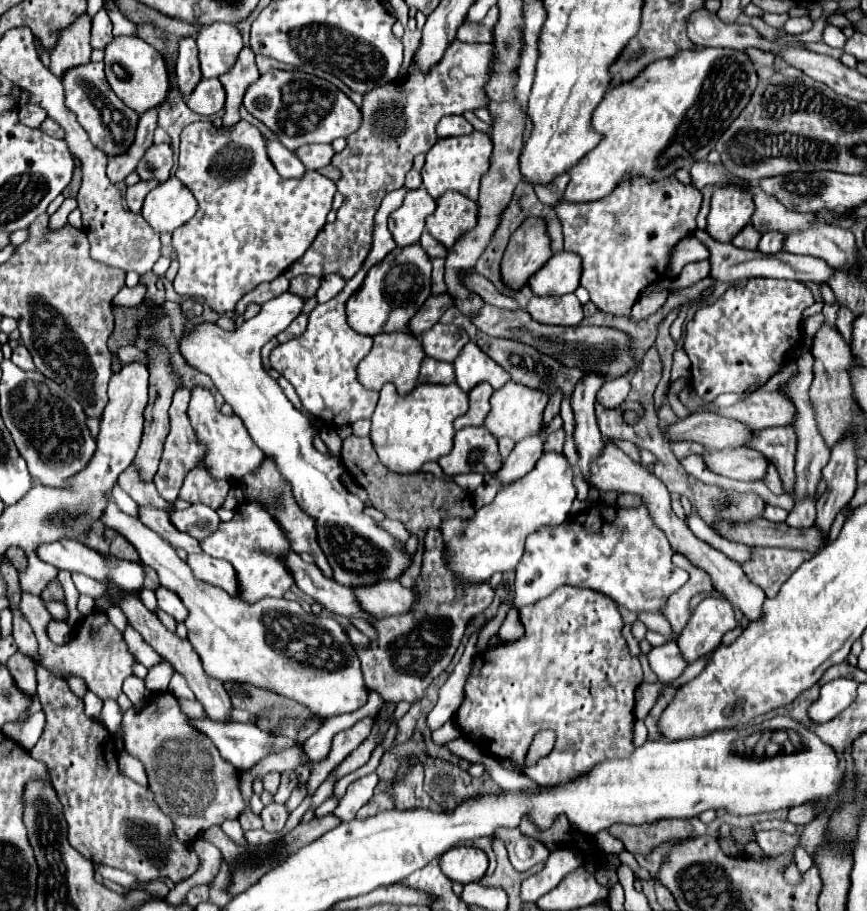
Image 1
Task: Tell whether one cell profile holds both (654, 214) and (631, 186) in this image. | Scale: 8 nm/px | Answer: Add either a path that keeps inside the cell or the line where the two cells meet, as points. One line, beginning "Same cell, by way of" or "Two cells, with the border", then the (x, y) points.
Same cell, by way of (654, 216)

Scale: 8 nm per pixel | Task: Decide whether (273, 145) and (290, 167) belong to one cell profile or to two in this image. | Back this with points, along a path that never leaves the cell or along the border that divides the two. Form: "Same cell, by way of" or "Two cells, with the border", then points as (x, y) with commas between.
Same cell, by way of (277, 161)

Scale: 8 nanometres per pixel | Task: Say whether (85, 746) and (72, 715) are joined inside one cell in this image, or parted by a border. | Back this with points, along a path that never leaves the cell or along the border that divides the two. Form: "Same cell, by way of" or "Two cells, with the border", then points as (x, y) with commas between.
Same cell, by way of (81, 730)

